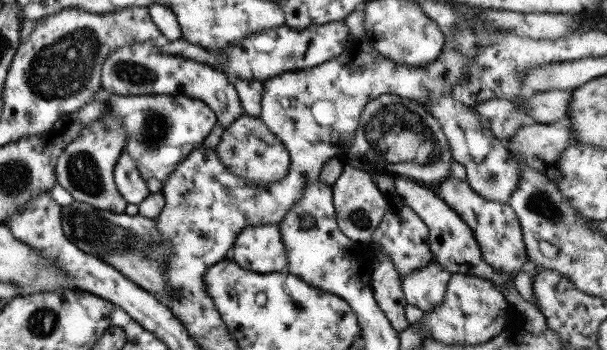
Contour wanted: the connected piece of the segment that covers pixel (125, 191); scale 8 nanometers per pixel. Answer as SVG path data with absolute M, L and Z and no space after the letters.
M121 152L114 164L113 182L118 193L130 205L138 205L148 197L146 182L134 165L134 160L126 152Z

